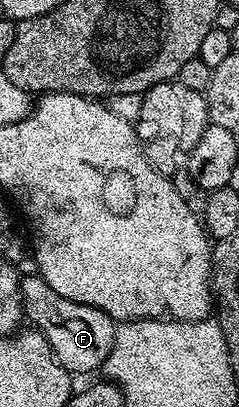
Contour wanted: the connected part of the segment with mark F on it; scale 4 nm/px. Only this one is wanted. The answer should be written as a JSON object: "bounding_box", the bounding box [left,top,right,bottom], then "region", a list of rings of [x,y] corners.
{"bounding_box":[20,275,117,375],"region":[[[38,275],[21,276],[20,302],[24,304],[24,315],[31,328],[40,330],[62,368],[79,375],[91,369],[99,370],[103,366],[112,350],[117,327],[117,322],[106,311],[86,303],[74,303],[74,299],[65,299]]]}

